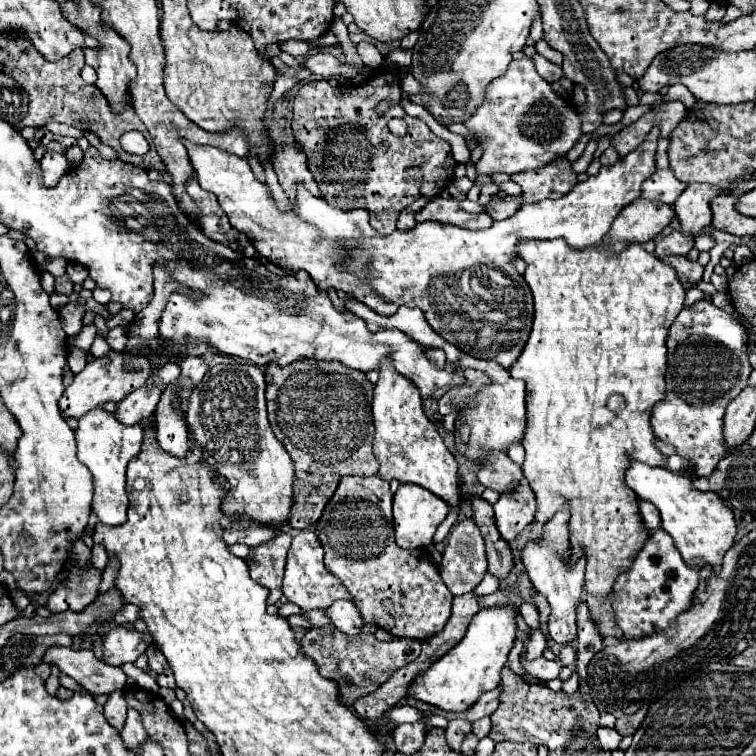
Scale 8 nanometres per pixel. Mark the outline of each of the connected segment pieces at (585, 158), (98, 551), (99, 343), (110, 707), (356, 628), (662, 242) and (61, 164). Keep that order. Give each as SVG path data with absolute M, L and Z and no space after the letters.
M592 137L592 139L588 141L588 145L586 145L586 149L584 149L584 153L581 157L572 163L572 170L576 174L587 171L593 160L594 151L596 151L596 147L598 147L598 139L600 139L600 137Z
M94 545L92 547L92 557L90 557L90 565L94 565L94 569L103 572L108 564L108 555L104 551L102 545Z
M97 334L90 348L91 354L95 358L99 358L99 357L103 357L104 355L106 355L106 353L108 353L108 351L110 350L111 348L106 342L106 340L104 339L104 337L100 334Z
M122 691L110 693L110 699L108 699L108 703L104 705L104 717L106 717L106 721L108 721L116 731L122 731L122 727L124 727L126 709L128 709L128 707L126 707L126 701L124 701Z
M336 601L328 607L328 617L332 619L332 625L346 635L358 635L364 627L358 607L352 601Z
M672 231L670 235L660 233L654 239L654 243L656 243L658 257L662 257L662 255L686 255L694 247L692 237L684 237L680 231Z
M46 151L38 163L40 163L40 171L42 171L42 181L46 187L56 185L58 179L64 177L70 167L66 157L60 153L54 153L54 151Z

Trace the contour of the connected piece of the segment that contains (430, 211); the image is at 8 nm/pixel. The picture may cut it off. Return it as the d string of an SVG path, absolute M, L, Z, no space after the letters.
M436 199L430 201L430 205L426 205L424 209L418 211L416 221L424 223L424 221L440 221L440 223L450 223L450 225L458 225L458 227L466 227L466 229L478 229L478 219L490 219L486 213L466 213L454 199Z

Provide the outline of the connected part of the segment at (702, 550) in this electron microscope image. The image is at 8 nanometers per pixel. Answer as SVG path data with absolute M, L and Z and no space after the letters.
M632 461L632 467L626 471L626 483L640 499L650 501L658 507L662 529L672 537L676 549L690 567L710 565L714 573L720 569L724 553L734 545L736 521L732 511L716 493L700 493L692 489L688 477L676 475L664 467L650 467L638 461Z

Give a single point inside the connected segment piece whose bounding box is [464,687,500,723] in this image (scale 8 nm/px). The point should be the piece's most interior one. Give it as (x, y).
(487, 704)

